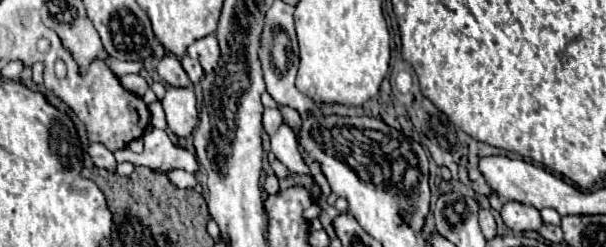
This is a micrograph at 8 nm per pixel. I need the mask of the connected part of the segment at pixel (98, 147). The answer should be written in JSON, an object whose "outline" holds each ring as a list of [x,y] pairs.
{"outline":[[[90,144],[88,152],[90,152],[90,156],[92,156],[92,160],[94,160],[94,164],[96,164],[98,168],[104,168],[104,170],[116,174],[118,162],[116,162],[114,154],[112,154],[106,146],[102,146],[102,144]]]}

